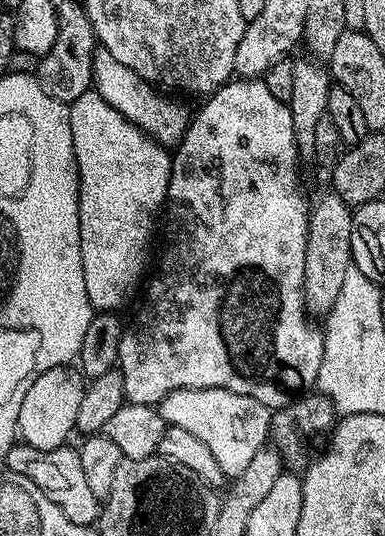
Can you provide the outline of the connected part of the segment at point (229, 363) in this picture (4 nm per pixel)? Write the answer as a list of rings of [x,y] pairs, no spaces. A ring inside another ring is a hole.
[[[261,78],[230,79],[229,83],[218,88],[202,104],[205,105],[198,112],[192,113],[183,138],[172,153],[173,173],[167,197],[169,233],[165,236],[165,253],[161,256],[161,265],[158,266],[153,281],[152,276],[148,281],[149,289],[148,284],[144,289],[145,301],[142,302],[141,309],[134,314],[130,324],[128,321],[127,327],[121,333],[117,363],[123,378],[123,390],[128,403],[157,406],[163,398],[167,398],[167,394],[175,390],[222,388],[235,390],[235,394],[247,394],[255,398],[255,402],[263,402],[271,410],[276,410],[291,403],[298,394],[308,393],[316,385],[319,366],[323,359],[325,336],[324,331],[313,332],[305,306],[303,262],[307,254],[310,205],[307,200],[305,204],[305,196],[301,193],[301,176],[297,173],[299,153],[291,122],[291,110],[286,101],[275,98],[275,94],[267,90],[265,81]]]

